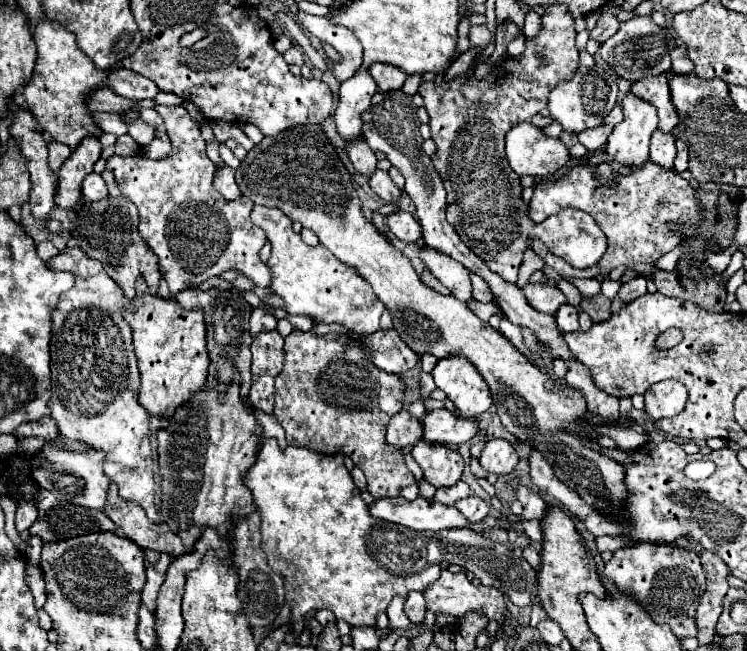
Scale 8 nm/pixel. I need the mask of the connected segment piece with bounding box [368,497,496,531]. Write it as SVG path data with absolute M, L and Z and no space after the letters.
M416 497L414 501L408 499L376 499L370 505L370 515L376 519L384 519L390 523L406 525L414 531L440 531L440 529L452 529L452 527L470 527L474 531L484 531L496 525L496 519L486 517L480 523L466 521L456 507L446 507L434 499Z

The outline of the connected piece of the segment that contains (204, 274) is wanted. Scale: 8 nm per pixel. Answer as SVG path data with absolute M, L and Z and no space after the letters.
M158 105L156 111L162 115L166 123L168 137L174 145L174 157L152 160L142 155L126 157L112 157L106 161L106 169L112 171L120 191L138 207L140 211L140 237L148 243L148 247L158 257L158 267L162 277L166 279L172 293L178 293L186 289L188 285L200 285L202 281L220 275L222 271L234 269L242 271L254 285L266 289L270 293L270 269L260 259L260 249L266 243L266 233L250 221L250 211L254 203L248 197L240 197L236 201L226 201L214 187L214 165L206 155L206 141L200 135L200 125L188 115L188 111L182 105L164 107Z

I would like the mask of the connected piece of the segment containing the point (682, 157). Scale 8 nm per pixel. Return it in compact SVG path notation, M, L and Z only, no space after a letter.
M680 139L676 141L676 147L678 147L678 155L674 159L674 169L678 173L682 173L682 171L688 169L688 149L686 149L686 143L680 141Z

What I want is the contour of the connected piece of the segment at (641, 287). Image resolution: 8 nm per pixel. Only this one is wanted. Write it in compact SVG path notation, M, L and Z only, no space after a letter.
M636 277L636 279L632 279L630 283L624 283L624 285L620 287L618 297L620 297L622 303L630 303L630 301L634 301L634 299L646 295L646 293L648 293L648 291L646 291L646 279L644 279L644 277Z

